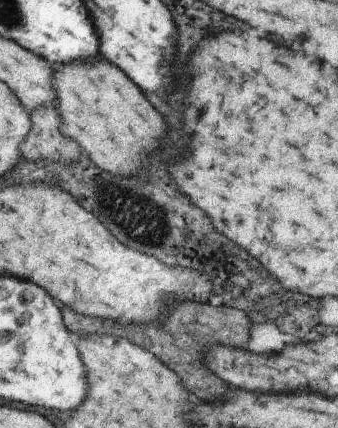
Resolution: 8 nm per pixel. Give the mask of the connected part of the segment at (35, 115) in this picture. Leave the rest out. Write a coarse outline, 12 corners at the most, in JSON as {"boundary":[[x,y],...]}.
{"boundary":[[56,108],[29,114],[19,144],[27,160],[67,162],[79,154],[59,130]]}

